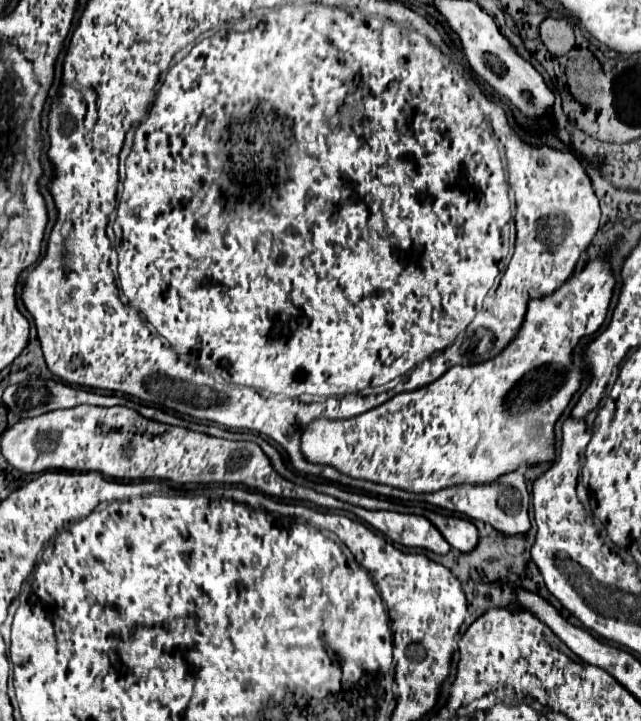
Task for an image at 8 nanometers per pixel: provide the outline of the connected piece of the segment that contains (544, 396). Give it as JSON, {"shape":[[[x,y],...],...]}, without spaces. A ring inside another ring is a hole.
{"shape":[[[590,261],[578,275],[572,275],[554,295],[550,297],[544,297],[544,299],[532,299],[528,303],[528,313],[526,313],[526,321],[522,325],[522,329],[518,331],[516,339],[494,359],[486,361],[486,363],[480,363],[480,365],[468,365],[468,367],[452,367],[450,371],[446,371],[446,375],[442,375],[442,379],[430,383],[430,387],[422,387],[418,391],[412,391],[412,393],[402,393],[402,395],[396,395],[394,399],[388,399],[386,403],[382,403],[380,407],[374,407],[372,411],[368,413],[362,413],[358,417],[352,417],[352,419],[346,419],[346,421],[328,421],[328,419],[316,419],[310,423],[310,427],[306,427],[302,431],[302,453],[308,461],[312,463],[320,463],[320,465],[332,465],[336,467],[338,471],[342,471],[344,475],[350,475],[354,479],[366,479],[366,481],[372,481],[372,483],[384,483],[384,485],[390,485],[390,487],[398,487],[398,489],[404,489],[404,491],[412,491],[412,493],[432,493],[432,491],[440,491],[444,487],[450,487],[450,485],[458,485],[458,483],[492,483],[496,481],[502,473],[510,473],[510,471],[516,471],[522,463],[542,463],[542,461],[550,461],[554,459],[554,449],[552,449],[552,443],[554,443],[554,425],[560,417],[560,413],[564,411],[564,407],[570,403],[572,395],[578,391],[580,387],[580,381],[582,381],[582,373],[578,367],[570,367],[570,355],[572,355],[572,349],[576,347],[576,343],[586,337],[586,335],[592,335],[600,329],[600,325],[604,323],[606,319],[606,311],[608,311],[608,303],[610,303],[610,297],[612,297],[612,289],[614,289],[616,281],[612,277],[612,271],[610,267],[606,265],[606,261]],[[534,395],[534,403],[524,403],[528,401],[528,397]]]}

